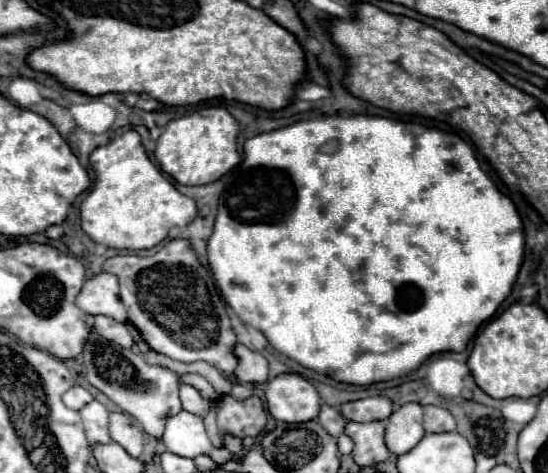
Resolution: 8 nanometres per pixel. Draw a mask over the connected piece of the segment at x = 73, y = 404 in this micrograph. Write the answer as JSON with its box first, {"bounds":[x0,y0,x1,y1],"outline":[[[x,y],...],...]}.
{"bounds":[63,386,93,410],"outline":[[[73,386],[73,388],[69,388],[65,394],[63,394],[63,402],[65,402],[65,406],[69,406],[69,408],[73,408],[73,410],[81,410],[87,402],[91,402],[93,400],[93,396],[85,390],[85,388],[81,388],[81,386]]]}

